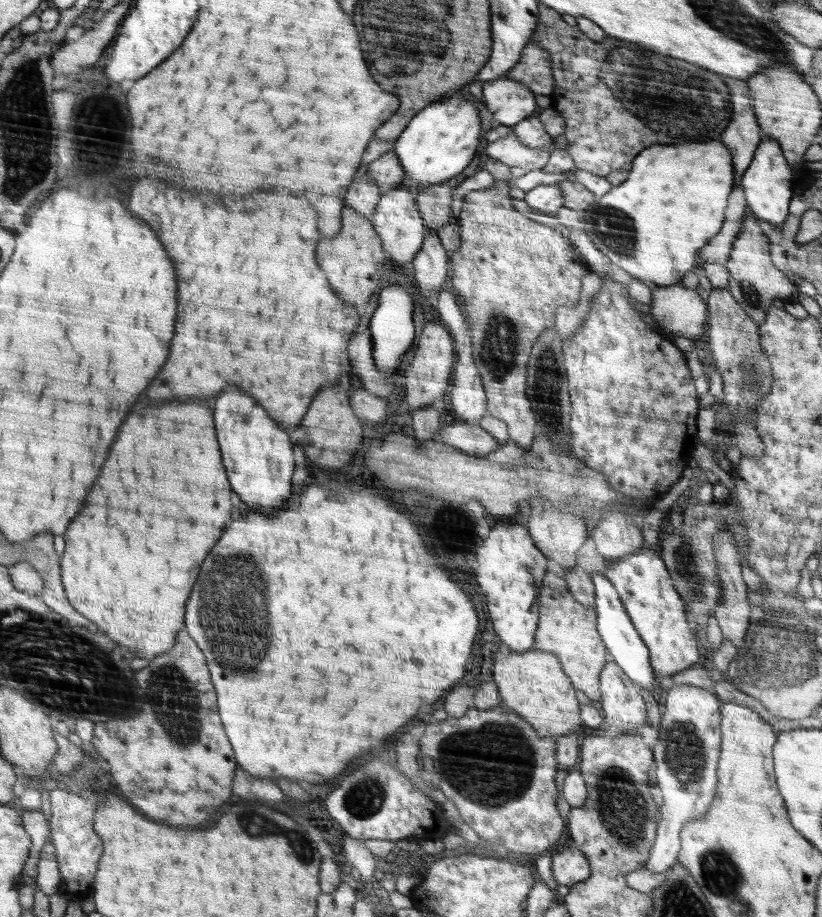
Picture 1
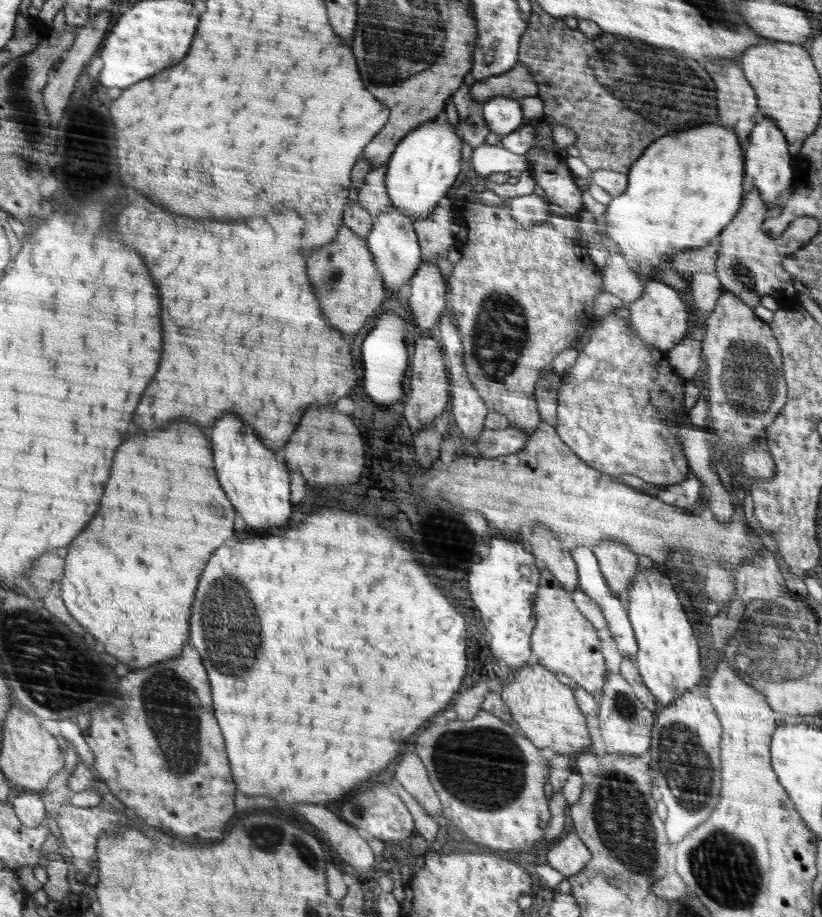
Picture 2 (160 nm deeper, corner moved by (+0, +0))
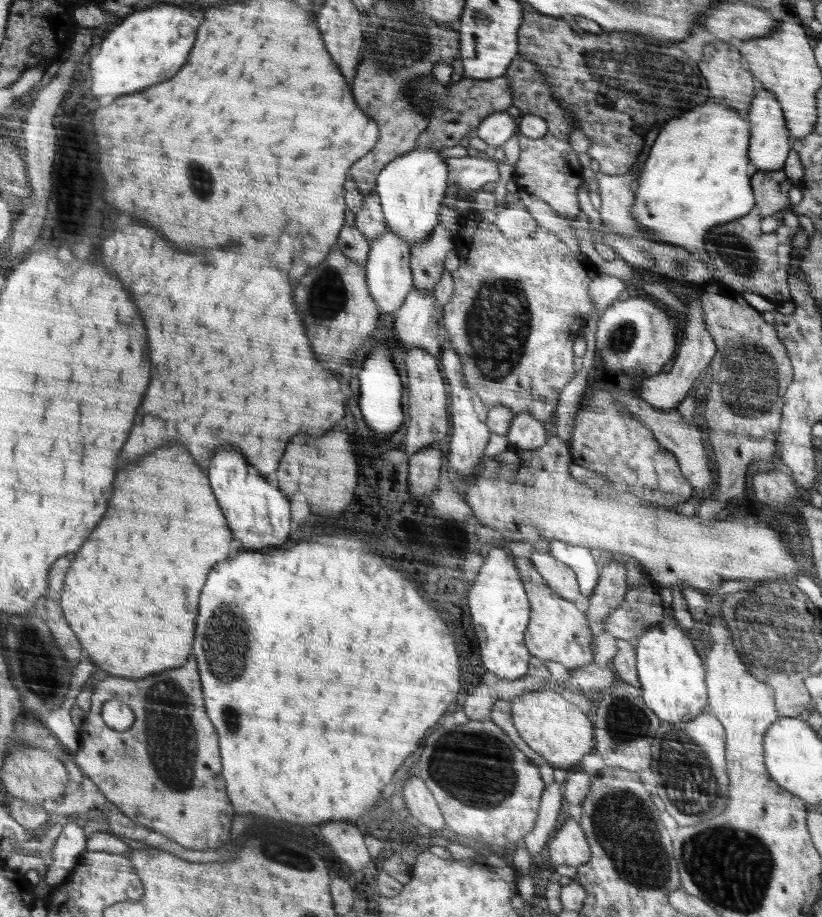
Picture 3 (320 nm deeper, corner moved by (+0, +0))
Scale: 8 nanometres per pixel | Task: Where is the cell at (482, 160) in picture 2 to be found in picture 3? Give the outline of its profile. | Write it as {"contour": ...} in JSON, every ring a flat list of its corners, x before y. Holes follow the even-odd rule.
{"contour":[[491,153,490,159,466,156,462,158,449,158,448,163,453,177,452,184,456,184,461,192,477,192,487,182,497,183,500,180,498,164,502,157]]}

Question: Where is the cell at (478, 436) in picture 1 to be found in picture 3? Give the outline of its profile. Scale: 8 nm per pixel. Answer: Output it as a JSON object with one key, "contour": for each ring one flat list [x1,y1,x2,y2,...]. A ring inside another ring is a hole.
{"contour":[[531,414,513,417,506,433,509,446,514,449,537,449,545,445,548,425]]}

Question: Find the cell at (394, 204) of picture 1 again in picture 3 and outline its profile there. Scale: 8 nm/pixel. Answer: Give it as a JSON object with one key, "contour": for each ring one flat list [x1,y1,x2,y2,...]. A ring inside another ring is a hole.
{"contour":[[389,228,382,236,370,242,365,270,367,273,368,287,377,300,378,310,384,317,392,318,394,313,402,307,404,299,413,289,413,276,410,268,411,247,401,238,400,234]]}

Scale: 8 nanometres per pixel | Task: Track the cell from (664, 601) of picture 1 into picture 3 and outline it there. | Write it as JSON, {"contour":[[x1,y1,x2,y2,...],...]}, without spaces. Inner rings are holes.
{"contour":[[664,618,657,626,651,626,634,642,637,658,637,675,641,685,641,698,657,714,661,722,690,722,704,712,706,685,704,664,696,654,690,638,684,636,682,628]]}

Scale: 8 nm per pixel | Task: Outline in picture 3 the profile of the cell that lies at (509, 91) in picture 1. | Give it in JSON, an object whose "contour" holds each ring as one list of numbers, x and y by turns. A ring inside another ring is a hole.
{"contour":[[505,110,485,118,476,129,476,135,486,142,489,146,487,151,490,153,504,144,510,136,514,136,514,132,516,132,514,117,508,116]]}

